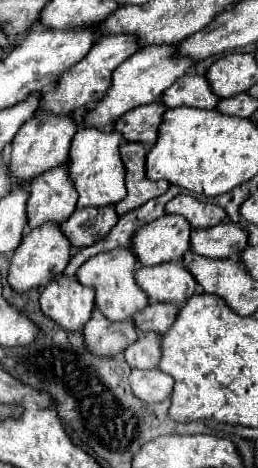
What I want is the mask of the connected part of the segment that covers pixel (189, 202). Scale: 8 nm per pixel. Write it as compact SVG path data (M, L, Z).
M179 194L173 200L169 200L167 206L165 206L165 212L167 214L179 214L179 216L187 218L187 222L193 228L211 228L211 226L217 226L227 216L227 214L223 214L223 208L219 208L215 204L199 202L197 198L189 196L189 194Z

